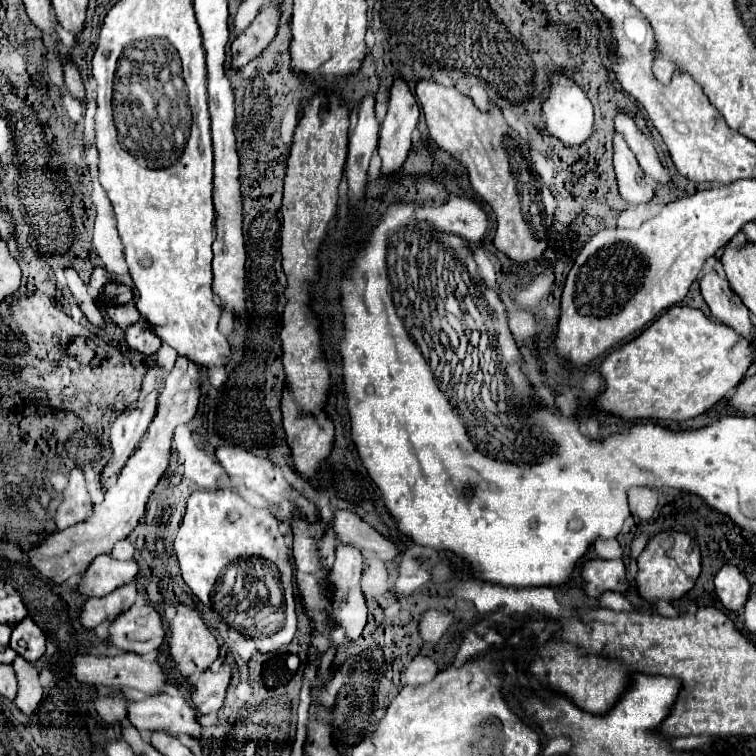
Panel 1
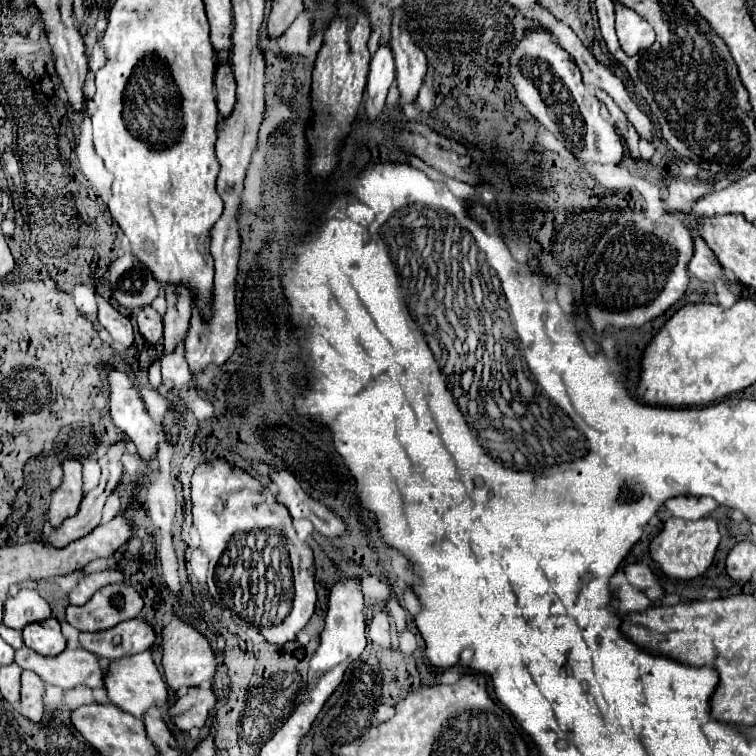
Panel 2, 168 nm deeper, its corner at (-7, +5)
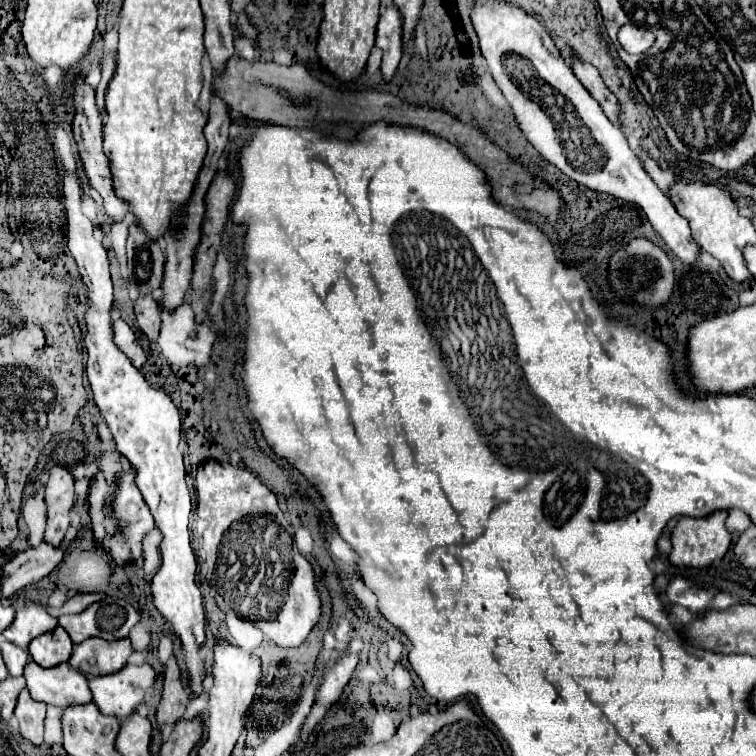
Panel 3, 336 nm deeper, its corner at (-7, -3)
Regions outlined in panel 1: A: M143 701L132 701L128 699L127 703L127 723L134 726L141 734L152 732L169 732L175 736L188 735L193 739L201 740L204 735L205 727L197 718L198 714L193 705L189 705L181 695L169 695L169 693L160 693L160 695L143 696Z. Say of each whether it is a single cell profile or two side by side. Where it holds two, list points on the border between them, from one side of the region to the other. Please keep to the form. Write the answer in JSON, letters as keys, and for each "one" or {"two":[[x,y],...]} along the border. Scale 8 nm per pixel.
{"A":"one"}

